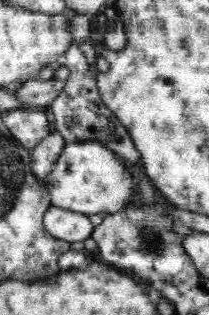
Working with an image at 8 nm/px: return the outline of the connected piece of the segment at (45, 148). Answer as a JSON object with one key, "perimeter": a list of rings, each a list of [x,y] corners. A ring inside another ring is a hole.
{"perimeter":[[[50,134],[31,149],[31,171],[36,178],[44,179],[51,172],[66,143],[61,134]]]}

